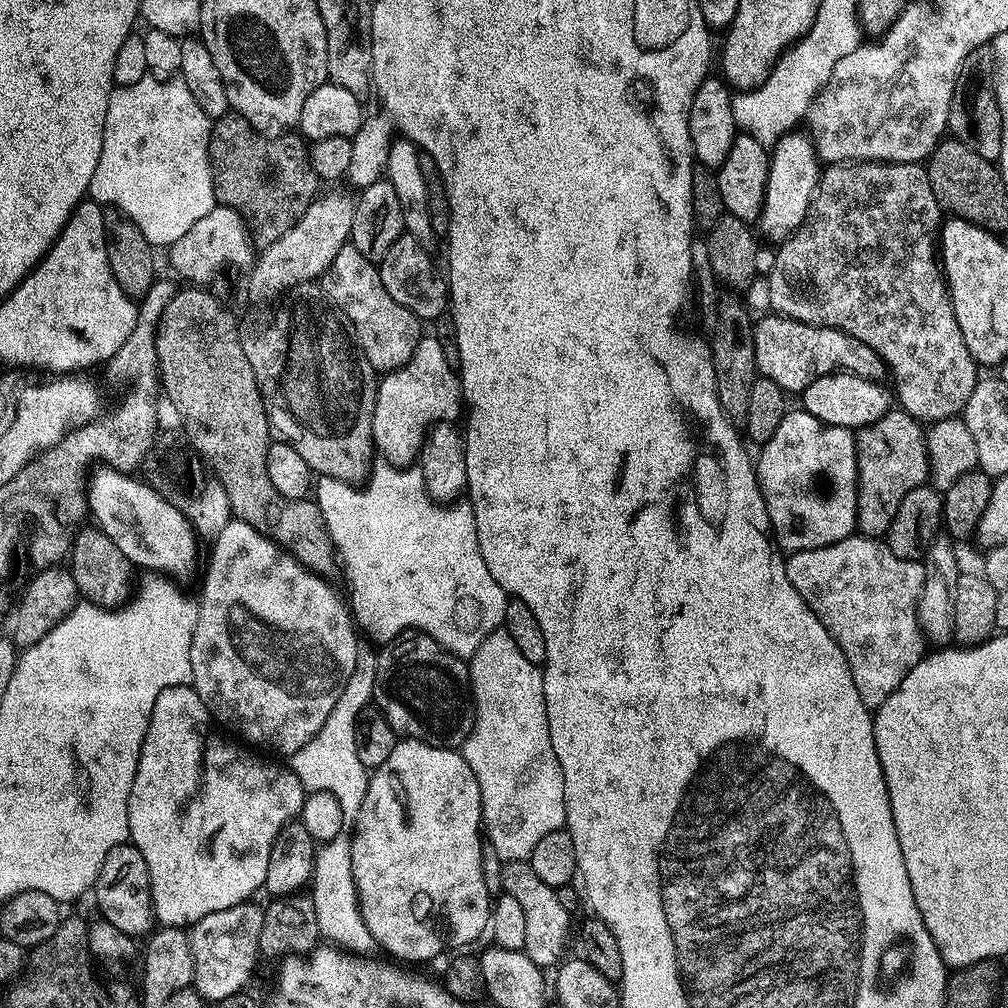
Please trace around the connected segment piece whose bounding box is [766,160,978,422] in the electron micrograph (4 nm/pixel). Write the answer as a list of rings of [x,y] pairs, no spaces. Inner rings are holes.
[[[862,160],[846,164],[830,164],[820,175],[816,195],[813,196],[812,204],[808,208],[808,217],[789,239],[783,241],[775,253],[775,259],[771,261],[772,273],[767,273],[766,276],[770,286],[770,306],[773,313],[786,316],[789,320],[799,320],[803,324],[812,324],[816,328],[833,328],[839,332],[845,332],[848,336],[858,338],[858,342],[866,342],[870,350],[874,350],[884,359],[887,371],[891,375],[892,372],[896,375],[896,396],[900,399],[899,407],[921,422],[937,422],[959,417],[963,413],[966,402],[970,402],[970,394],[978,379],[976,359],[970,354],[962,338],[958,318],[954,318],[952,299],[948,296],[948,288],[938,265],[937,242],[941,227],[942,209],[938,198],[934,198],[928,170],[923,163],[886,164]]]

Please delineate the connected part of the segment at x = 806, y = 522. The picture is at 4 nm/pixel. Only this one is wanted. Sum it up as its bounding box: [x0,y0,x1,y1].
[755,410,858,553]

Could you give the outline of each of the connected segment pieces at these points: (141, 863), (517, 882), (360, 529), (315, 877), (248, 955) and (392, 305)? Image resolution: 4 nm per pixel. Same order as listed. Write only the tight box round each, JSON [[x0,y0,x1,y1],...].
[[95,842,157,938],[502,862,574,970],[314,462,510,658],[310,835,374,954],[188,902,264,1002],[318,242,422,373]]

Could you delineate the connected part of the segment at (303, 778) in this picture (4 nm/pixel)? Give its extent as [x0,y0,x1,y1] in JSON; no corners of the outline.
[290,646,377,821]

